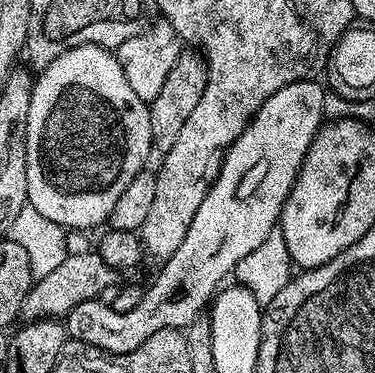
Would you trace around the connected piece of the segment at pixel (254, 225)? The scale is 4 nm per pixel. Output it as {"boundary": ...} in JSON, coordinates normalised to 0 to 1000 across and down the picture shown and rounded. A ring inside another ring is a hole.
{"boundary":[[[843,212],[787,217],[763,233],[752,233],[741,244],[731,244],[731,255],[720,255],[720,265],[709,265],[709,276],[699,276],[693,295],[675,308],[672,327],[645,351],[645,362],[635,362],[635,373],[627,383],[608,397],[608,408],[597,416],[592,448],[581,458],[581,469],[571,480],[560,512],[549,512],[549,534],[539,534],[539,547],[533,547],[528,566],[517,574],[517,590],[507,595],[507,619],[496,619],[496,641],[485,641],[475,673],[464,673],[464,684],[453,684],[453,694],[443,694],[424,713],[427,735],[408,748],[405,767],[397,761],[392,772],[387,772],[384,788],[379,791],[379,812],[368,812],[368,823],[357,823],[357,834],[304,834],[299,818],[285,818],[264,802],[208,812],[181,836],[176,853],[176,893],[189,912],[205,914],[208,920],[229,920],[240,930],[261,930],[285,946],[344,946],[347,941],[357,941],[357,930],[379,930],[379,920],[389,920],[389,909],[400,909],[400,898],[411,898],[419,887],[432,887],[435,882],[475,882],[491,887],[499,885],[501,874],[517,869],[520,861],[536,858],[539,842],[557,826],[560,810],[573,799],[581,777],[627,735],[635,700],[653,692],[667,673],[677,673],[677,668],[720,630],[723,614],[741,603],[752,555],[763,544],[763,534],[795,480],[795,458],[816,426],[816,405],[827,405],[827,383],[837,383],[843,354],[851,351],[853,338],[867,332],[869,324],[861,303],[861,260],[869,239],[861,225],[853,231],[848,220],[851,214]]]}

